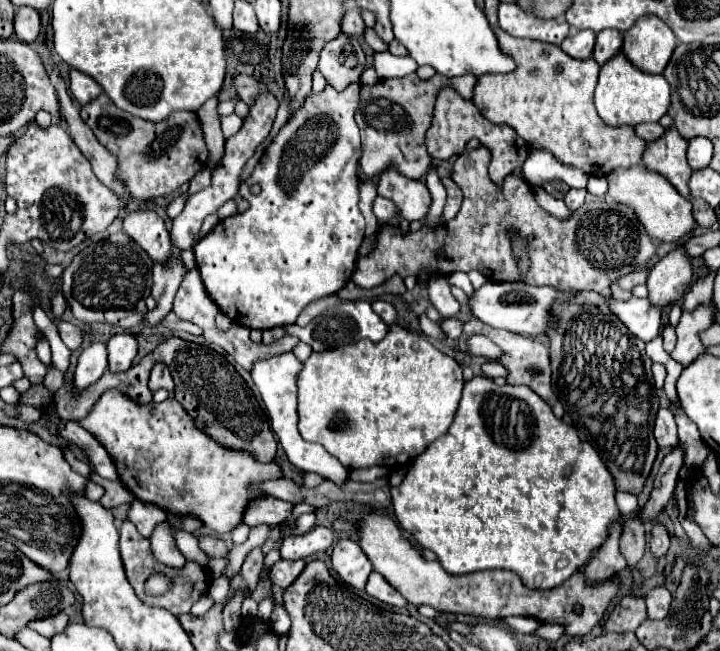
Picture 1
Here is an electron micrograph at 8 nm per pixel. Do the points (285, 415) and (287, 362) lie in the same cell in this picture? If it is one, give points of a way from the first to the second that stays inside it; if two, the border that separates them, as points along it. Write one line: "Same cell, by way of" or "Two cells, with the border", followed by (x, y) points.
Same cell, by way of (278, 418), (271, 398)

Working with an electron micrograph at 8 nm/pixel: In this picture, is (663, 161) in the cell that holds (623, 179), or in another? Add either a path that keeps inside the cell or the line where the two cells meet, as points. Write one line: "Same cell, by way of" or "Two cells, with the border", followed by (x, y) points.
Two cells, with the border (641, 163), (643, 167), (647, 168), (647, 171), (655, 172), (655, 175), (662, 175), (663, 179), (668, 180), (671, 187), (674, 187)

